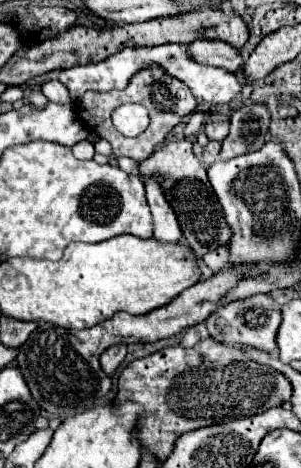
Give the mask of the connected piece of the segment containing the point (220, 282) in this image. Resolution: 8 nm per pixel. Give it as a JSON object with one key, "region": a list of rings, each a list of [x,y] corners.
{"region":[[[224,269],[212,275],[208,281],[200,281],[188,287],[184,293],[174,297],[168,305],[158,307],[146,315],[134,317],[120,311],[114,317],[104,319],[102,323],[80,331],[62,329],[50,323],[38,323],[36,331],[30,333],[28,341],[18,349],[18,357],[16,357],[18,369],[22,371],[34,401],[48,413],[58,415],[60,419],[66,419],[66,417],[90,411],[100,401],[104,401],[104,397],[112,389],[110,377],[102,373],[98,363],[100,355],[110,345],[158,341],[164,337],[172,337],[190,325],[206,321],[208,315],[216,309],[218,297],[230,291],[232,285],[236,285],[240,279],[242,275],[236,269]]]}

